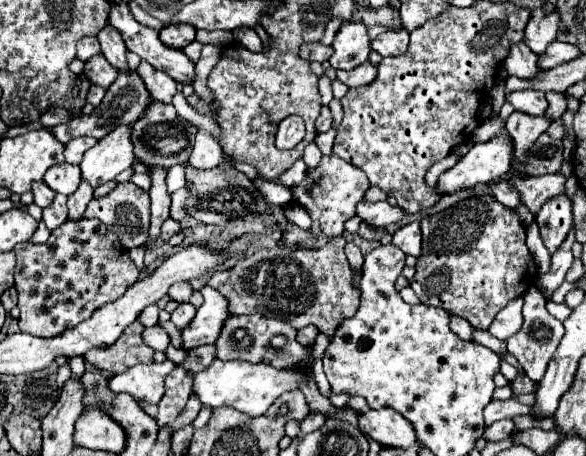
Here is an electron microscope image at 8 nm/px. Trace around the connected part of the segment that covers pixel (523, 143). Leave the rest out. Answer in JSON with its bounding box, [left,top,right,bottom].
[506,112,552,166]

